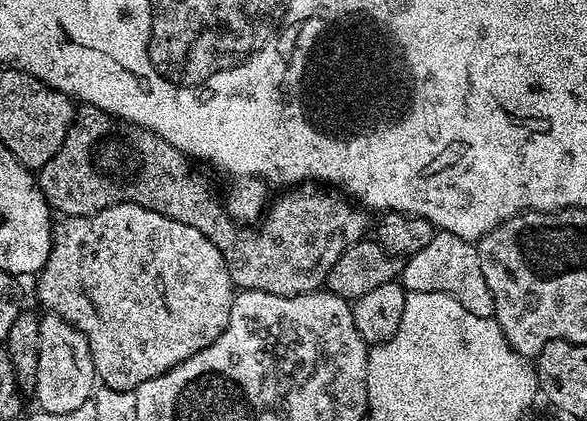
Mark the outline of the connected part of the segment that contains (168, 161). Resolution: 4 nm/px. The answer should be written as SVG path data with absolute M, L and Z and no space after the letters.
M84 105L76 109L75 121L71 123L61 148L57 148L57 156L53 156L53 160L49 160L49 164L45 164L37 172L37 181L47 205L59 216L80 218L86 214L96 214L113 204L128 202L141 204L141 208L149 208L153 212L161 212L161 216L181 220L181 224L197 228L201 236L217 244L217 252L221 252L235 287L239 290L269 292L273 296L292 298L298 294L314 294L326 283L333 264L341 260L343 253L353 243L364 241L366 234L363 233L366 230L368 233L368 211L319 184L299 184L294 188L284 189L280 193L283 195L266 207L258 228L240 224L228 214L220 195L218 198L211 194L210 188L203 183L202 176L191 170L190 165L192 163L186 154L161 140L161 136L157 136L152 130L134 126L121 118L112 118L96 106Z

